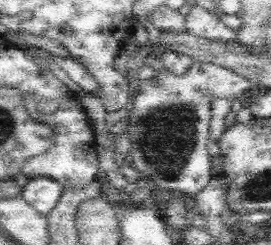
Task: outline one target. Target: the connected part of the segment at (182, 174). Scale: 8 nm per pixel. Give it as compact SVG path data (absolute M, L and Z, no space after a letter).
M192 61L182 75L162 69L156 71L150 79L133 79L129 73L126 79L128 83L132 82L136 86L131 94L129 115L124 121L130 141L127 164L140 173L140 178L147 179L153 189L164 190L168 194L179 193L188 198L200 193L215 172L215 159L210 157L207 148L208 127L212 115L211 103L217 99L240 98L242 92L250 90L254 84L231 69L202 61Z

